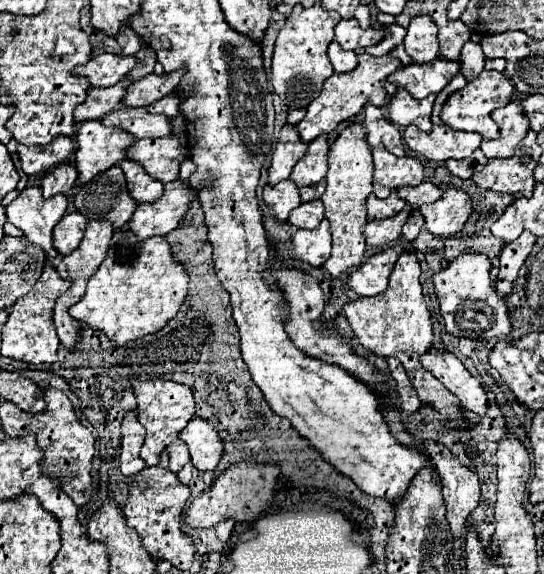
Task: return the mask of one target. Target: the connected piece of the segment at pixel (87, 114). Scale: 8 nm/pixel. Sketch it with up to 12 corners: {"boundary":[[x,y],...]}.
{"boundary":[[131,78],[113,88],[91,88],[75,120],[103,118],[119,108]]}

